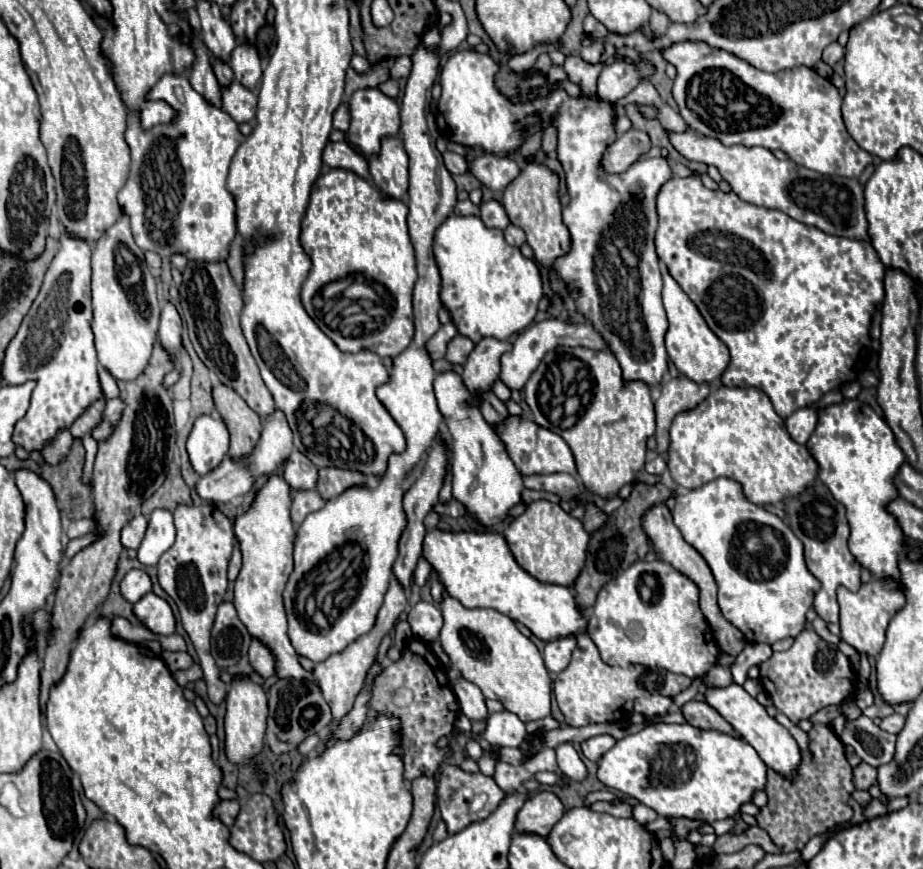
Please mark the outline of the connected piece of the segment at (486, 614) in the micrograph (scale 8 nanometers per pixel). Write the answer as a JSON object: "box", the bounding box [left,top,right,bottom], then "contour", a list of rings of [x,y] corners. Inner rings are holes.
{"box":[439,590,551,722],"contour":[[[445,590],[443,600],[439,602],[439,610],[445,620],[439,632],[439,642],[453,668],[457,668],[463,678],[479,686],[485,698],[499,700],[523,722],[541,720],[551,714],[549,672],[535,644],[519,632],[517,624],[509,616],[489,608],[469,610],[459,600],[451,598]]]}

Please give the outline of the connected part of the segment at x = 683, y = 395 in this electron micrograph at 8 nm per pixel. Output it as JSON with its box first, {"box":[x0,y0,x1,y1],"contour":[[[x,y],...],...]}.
{"box":[655,374,711,454],"contour":[[[683,374],[661,384],[661,396],[655,402],[655,412],[657,412],[655,438],[657,438],[659,454],[667,452],[669,426],[671,426],[671,420],[675,418],[675,414],[689,410],[691,406],[697,406],[699,402],[703,402],[709,396],[709,392],[711,392],[711,384],[707,384],[707,382],[697,384]]]}

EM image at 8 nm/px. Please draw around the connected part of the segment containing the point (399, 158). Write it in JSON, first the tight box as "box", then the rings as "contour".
{"box":[369,136,409,198],"contour":[[[387,136],[381,140],[381,150],[369,160],[369,170],[383,194],[401,198],[407,192],[407,162],[409,158],[399,136]]]}

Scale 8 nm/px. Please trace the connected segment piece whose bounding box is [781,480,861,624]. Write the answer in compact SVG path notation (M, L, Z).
M817 480L815 484L807 486L797 496L789 496L781 502L781 508L785 512L785 522L793 530L793 534L803 542L805 546L805 564L809 572L821 582L821 590L815 594L813 608L825 622L839 622L839 604L835 598L835 590L839 584L847 586L851 592L859 590L861 580L861 564L849 550L849 524L845 516L845 506L833 498L833 494L827 490L827 486Z

